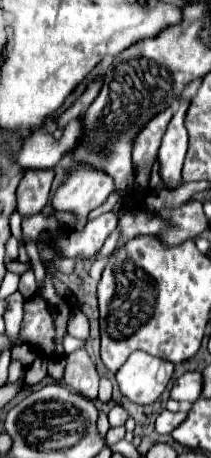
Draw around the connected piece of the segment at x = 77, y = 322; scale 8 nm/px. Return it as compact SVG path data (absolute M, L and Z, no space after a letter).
M73 312L69 314L69 326L67 326L67 332L71 336L77 336L81 340L87 340L89 338L89 320L83 312Z

